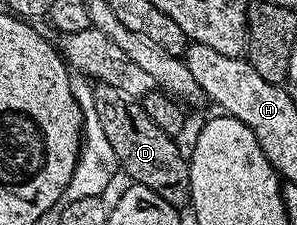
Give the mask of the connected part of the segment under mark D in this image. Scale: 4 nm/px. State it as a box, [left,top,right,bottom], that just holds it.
[95,84,189,208]

